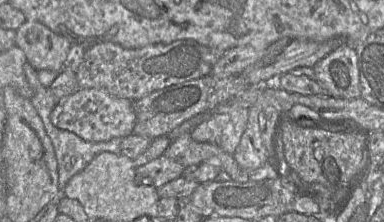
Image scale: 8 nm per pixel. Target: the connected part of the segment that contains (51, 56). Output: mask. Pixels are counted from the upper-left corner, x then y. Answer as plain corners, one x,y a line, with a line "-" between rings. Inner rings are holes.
26,20
16,30
16,45
23,50
37,71
61,71
72,45
71,41
53,32
40,22

